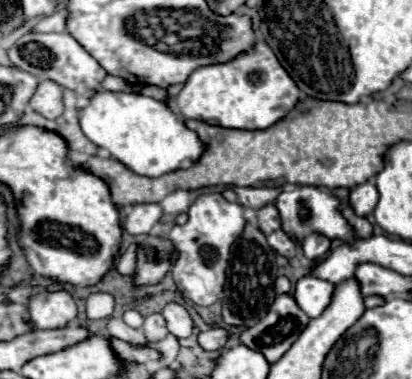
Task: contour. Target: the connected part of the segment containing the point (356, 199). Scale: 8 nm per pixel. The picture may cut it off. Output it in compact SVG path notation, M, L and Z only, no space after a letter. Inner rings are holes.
M366 181L364 185L358 185L350 191L350 207L358 217L366 217L372 213L378 201L378 191L372 181Z

